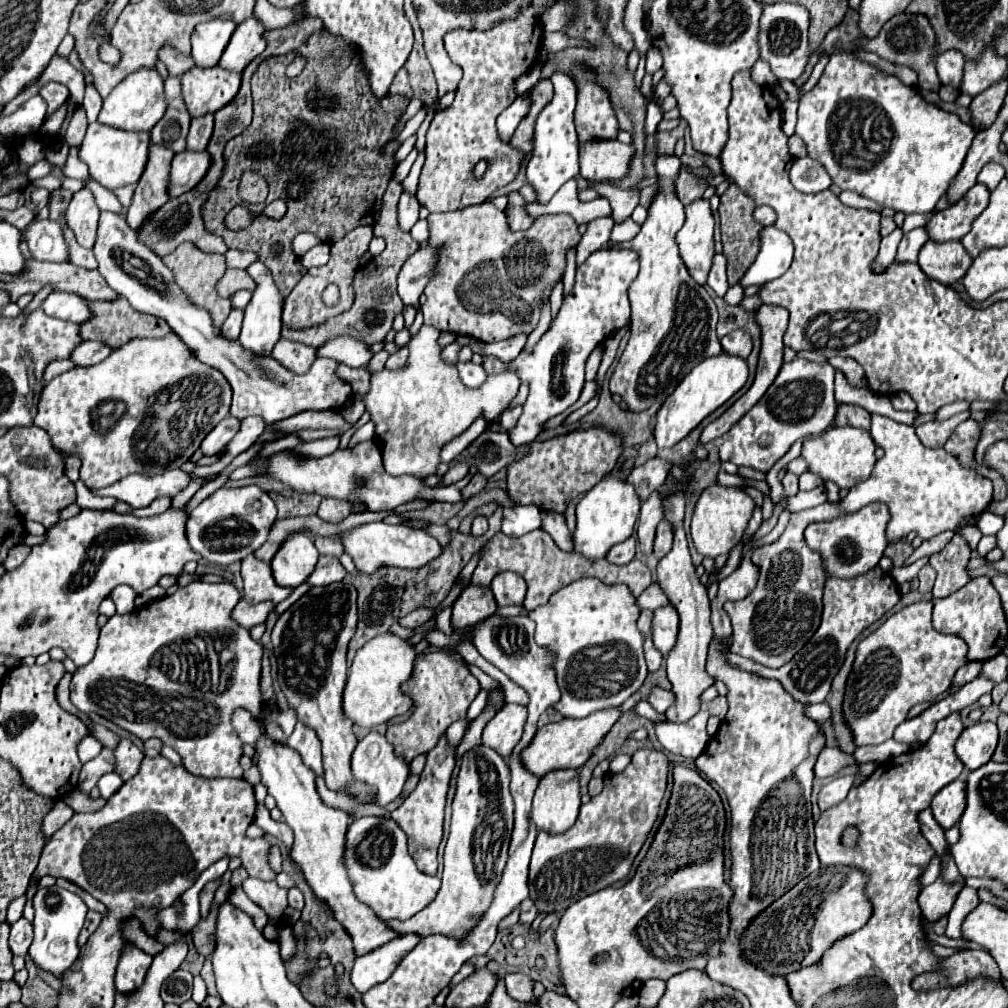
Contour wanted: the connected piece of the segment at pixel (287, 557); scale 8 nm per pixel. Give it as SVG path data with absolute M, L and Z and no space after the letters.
M296 533L278 549L272 559L272 575L274 581L282 587L298 587L306 583L310 571L314 571L318 563L318 549L312 539Z

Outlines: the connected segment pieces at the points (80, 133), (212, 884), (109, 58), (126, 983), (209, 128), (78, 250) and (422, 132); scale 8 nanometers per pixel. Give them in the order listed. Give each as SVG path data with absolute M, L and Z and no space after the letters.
M82 106L76 109L66 130L64 140L69 146L80 146L88 127L86 113Z
M221 877L209 881L199 894L200 912L202 916L207 916L216 890L221 885Z
M104 41L100 47L99 56L104 62L110 65L117 65L121 58L120 51L110 45L107 41Z
M130 945L124 949L124 955L120 957L118 971L116 971L116 989L118 993L134 993L138 987L142 987L146 979L146 971L152 963L152 957L140 951L138 947Z
M208 113L204 117L192 118L187 135L187 149L191 151L204 151L214 129L214 115Z
M60 217L60 225L62 225L62 229L64 229L66 243L70 245L70 263L74 263L74 265L78 265L78 267L86 267L86 269L96 269L96 267L98 267L98 261L96 261L94 253L88 251L88 249L84 249L84 247L80 247L80 245L76 243L74 233L66 227L66 223L64 223L62 217Z
M430 105L426 113L427 113L427 115L426 115L422 125L420 126L420 128L418 129L418 131L416 133L416 135L417 135L416 147L418 149L418 153L422 152L425 148L426 133L429 129L430 123L435 114L434 106Z

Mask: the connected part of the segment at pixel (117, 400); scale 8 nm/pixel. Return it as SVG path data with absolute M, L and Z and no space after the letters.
M170 333L158 339L132 339L94 367L74 367L54 377L42 389L34 425L42 427L60 451L68 455L78 453L82 457L80 479L90 489L102 489L130 473L156 475L184 465L202 439L230 413L230 403L232 389L226 377L198 361L188 345Z

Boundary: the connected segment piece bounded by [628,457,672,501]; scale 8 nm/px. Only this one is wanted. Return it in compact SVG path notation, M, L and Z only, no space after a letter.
M652 457L652 459L648 459L644 465L636 467L636 469L630 473L628 481L636 487L640 499L646 501L646 497L648 497L656 487L664 485L670 469L672 469L672 463L670 463L670 461L660 459L660 457Z

